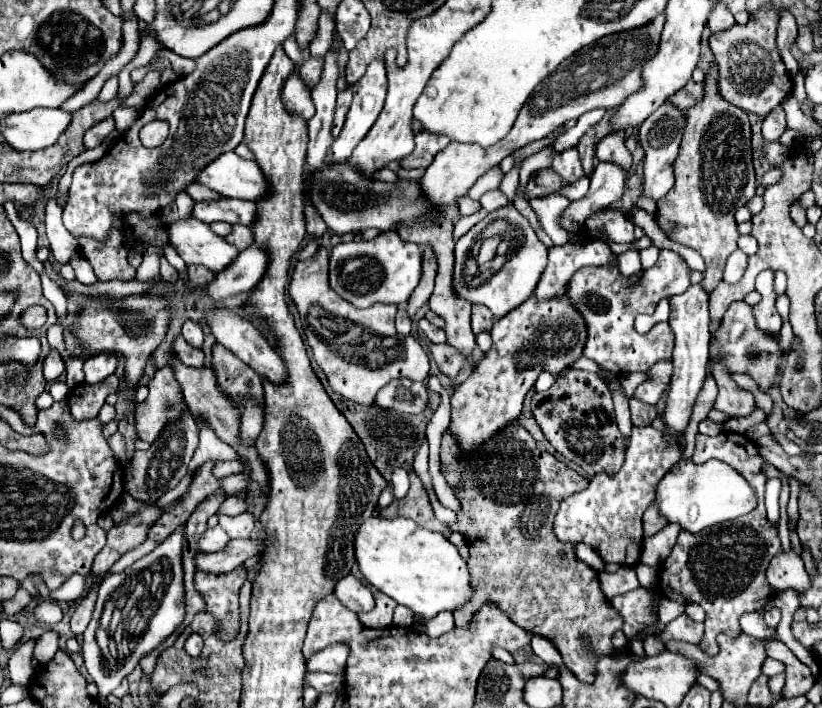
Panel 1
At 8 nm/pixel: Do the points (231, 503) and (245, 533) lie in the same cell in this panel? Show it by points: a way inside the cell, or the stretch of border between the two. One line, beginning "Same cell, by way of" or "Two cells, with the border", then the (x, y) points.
Two cells, with the border (218, 514), (237, 516), (241, 513), (249, 511)

